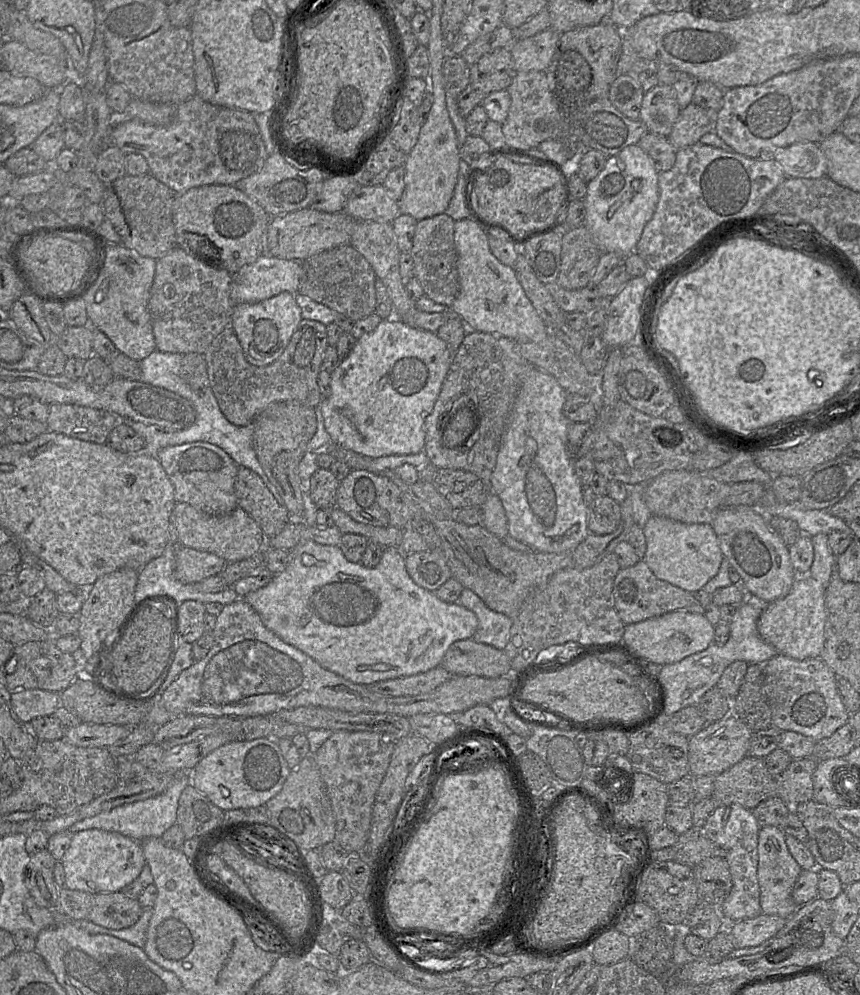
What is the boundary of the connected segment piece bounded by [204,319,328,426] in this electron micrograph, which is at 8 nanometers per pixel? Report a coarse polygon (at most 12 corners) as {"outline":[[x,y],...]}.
{"outline":[[302,319],[282,355],[257,367],[233,328],[204,353],[209,386],[233,425],[273,403],[313,408],[327,326]]}

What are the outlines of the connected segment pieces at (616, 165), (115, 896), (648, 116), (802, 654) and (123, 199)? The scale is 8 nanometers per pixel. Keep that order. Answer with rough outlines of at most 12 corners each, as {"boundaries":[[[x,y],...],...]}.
{"boundaries":[[[638,144],[587,183],[584,226],[602,253],[635,251],[659,201]],[[121,892],[94,895],[88,920],[107,929],[134,925],[142,910]],[[673,86],[645,92],[639,119],[668,137],[681,112]],[[798,575],[764,605],[759,635],[796,660],[820,657],[826,588]],[[150,173],[106,184],[123,246],[157,260],[177,246],[176,192]]]}

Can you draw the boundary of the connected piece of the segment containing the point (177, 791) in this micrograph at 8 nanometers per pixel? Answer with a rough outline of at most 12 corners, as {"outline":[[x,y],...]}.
{"outline":[[191,774],[156,796],[74,823],[68,831],[119,832],[138,842],[176,823]]}

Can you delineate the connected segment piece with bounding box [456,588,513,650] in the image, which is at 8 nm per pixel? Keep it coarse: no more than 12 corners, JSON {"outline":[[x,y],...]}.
{"outline":[[466,588],[456,603],[472,611],[472,640],[504,650],[513,619]]}

